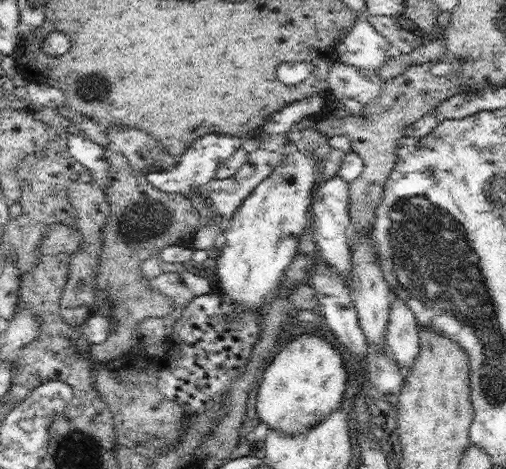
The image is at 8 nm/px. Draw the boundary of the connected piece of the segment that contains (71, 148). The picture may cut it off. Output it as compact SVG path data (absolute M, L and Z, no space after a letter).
M71 132L67 136L68 151L77 159L93 177L94 183L105 191L105 186L111 186L109 177L109 161L105 157L103 146L91 141L87 136Z

